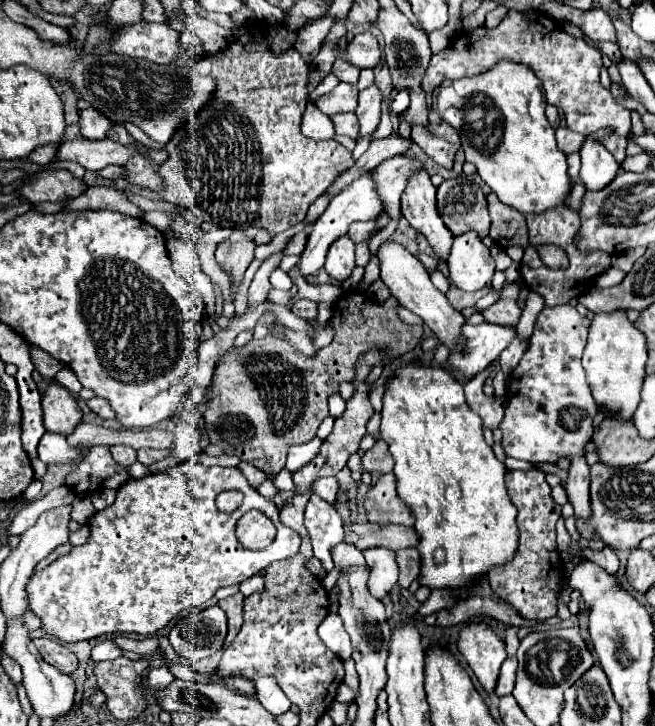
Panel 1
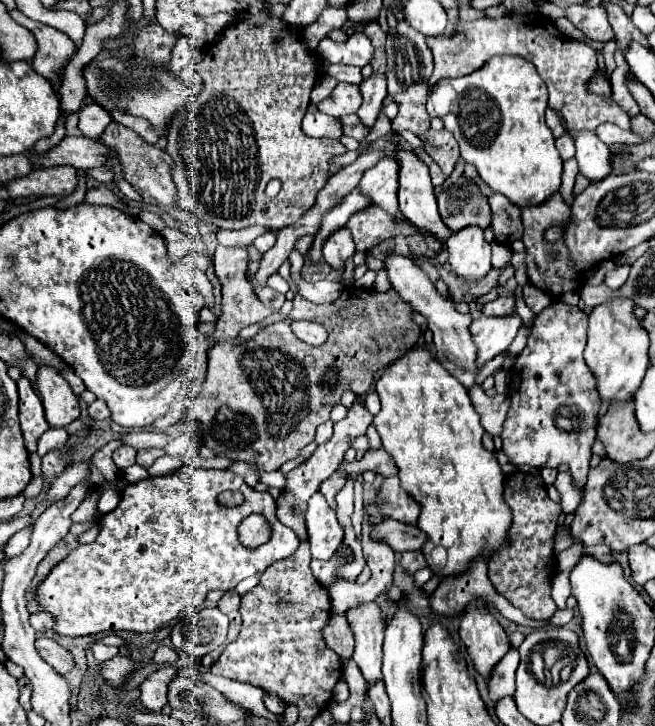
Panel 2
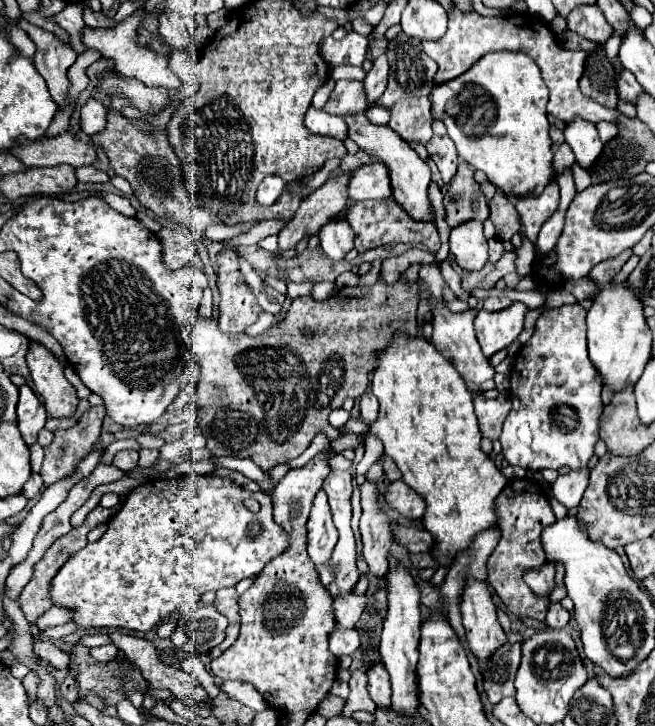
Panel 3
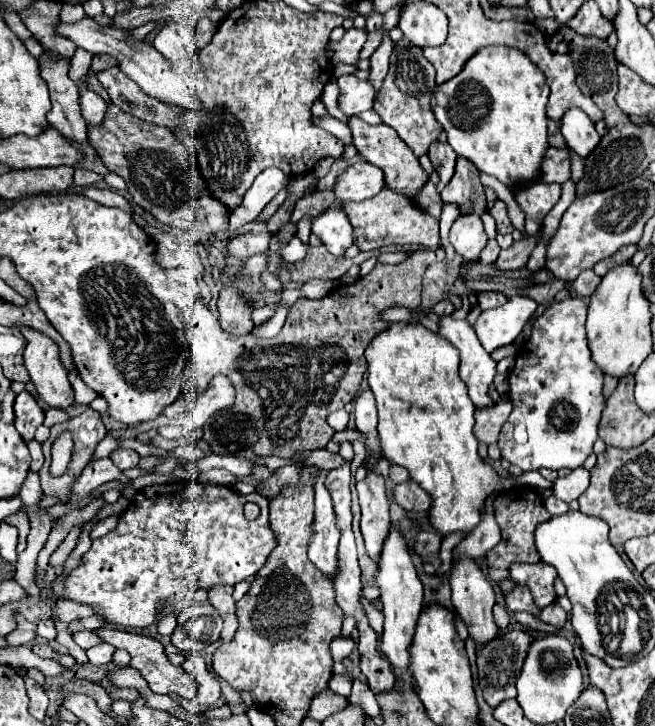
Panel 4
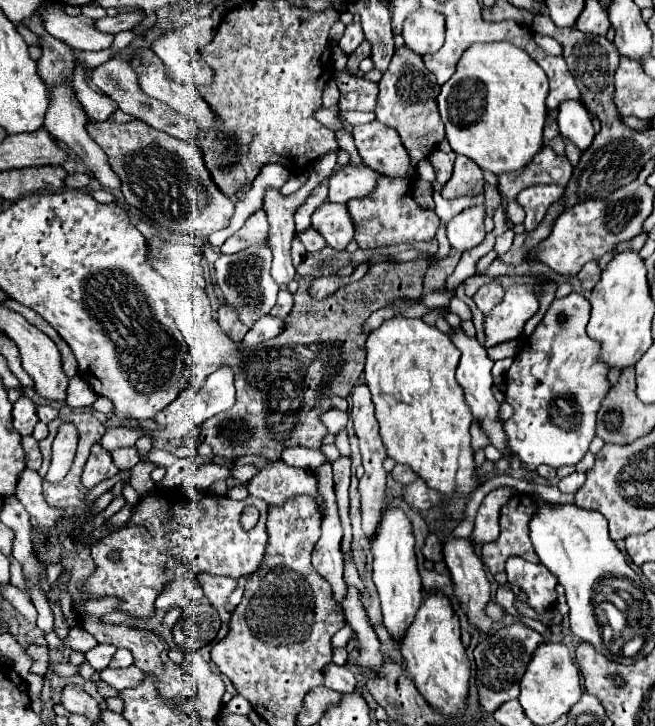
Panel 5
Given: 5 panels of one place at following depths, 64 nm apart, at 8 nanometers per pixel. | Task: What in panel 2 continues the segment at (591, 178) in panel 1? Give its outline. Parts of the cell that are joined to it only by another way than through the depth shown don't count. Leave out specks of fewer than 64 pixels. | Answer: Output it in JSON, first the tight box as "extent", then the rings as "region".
{"extent":[568,130,610,180],"region":[[[578,130],[568,132],[572,134],[574,146],[576,146],[576,160],[580,166],[580,172],[588,180],[602,180],[610,174],[610,148],[596,136],[592,130]]]}

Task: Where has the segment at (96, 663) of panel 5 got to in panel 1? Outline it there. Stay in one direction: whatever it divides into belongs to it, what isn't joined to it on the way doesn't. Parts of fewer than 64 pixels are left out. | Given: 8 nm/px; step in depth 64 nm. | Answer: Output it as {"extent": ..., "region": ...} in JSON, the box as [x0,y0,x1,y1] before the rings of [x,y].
{"extent":[92,640,122,662],"region":[[[104,640],[104,642],[98,642],[94,648],[92,648],[92,660],[94,662],[100,662],[100,660],[114,660],[122,656],[122,650],[112,642],[112,640]]]}

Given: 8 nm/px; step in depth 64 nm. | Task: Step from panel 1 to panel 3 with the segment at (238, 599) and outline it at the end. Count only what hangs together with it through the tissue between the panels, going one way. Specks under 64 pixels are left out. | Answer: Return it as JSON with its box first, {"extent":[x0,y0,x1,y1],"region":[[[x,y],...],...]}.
{"extent":[212,588,240,658],"region":[[[222,588],[216,592],[216,600],[214,600],[216,610],[220,610],[220,614],[224,614],[228,618],[228,628],[226,628],[226,636],[224,641],[212,650],[212,658],[216,658],[222,650],[228,649],[238,636],[238,628],[240,628],[240,616],[238,616],[238,594],[234,588]]]}

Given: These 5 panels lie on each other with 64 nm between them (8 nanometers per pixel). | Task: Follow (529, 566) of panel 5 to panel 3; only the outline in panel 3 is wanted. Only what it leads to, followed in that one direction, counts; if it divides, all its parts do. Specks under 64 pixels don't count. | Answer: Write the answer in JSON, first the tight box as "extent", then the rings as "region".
{"extent":[522,562,556,598],"region":[[[546,562],[538,570],[524,570],[522,578],[528,586],[532,586],[532,592],[538,598],[550,598],[554,590],[554,574],[556,574],[556,568],[550,562]]]}

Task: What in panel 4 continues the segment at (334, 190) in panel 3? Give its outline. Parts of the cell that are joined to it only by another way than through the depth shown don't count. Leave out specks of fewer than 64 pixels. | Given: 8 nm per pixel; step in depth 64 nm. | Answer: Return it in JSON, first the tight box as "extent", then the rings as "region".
{"extent":[292,190,342,222],"region":[[[324,190],[324,192],[314,192],[312,196],[304,196],[302,200],[296,202],[294,210],[292,210],[292,222],[298,222],[304,214],[312,214],[312,216],[318,216],[320,212],[324,212],[328,208],[334,208],[334,206],[342,206],[340,202],[334,200],[334,194],[332,190]]]}

